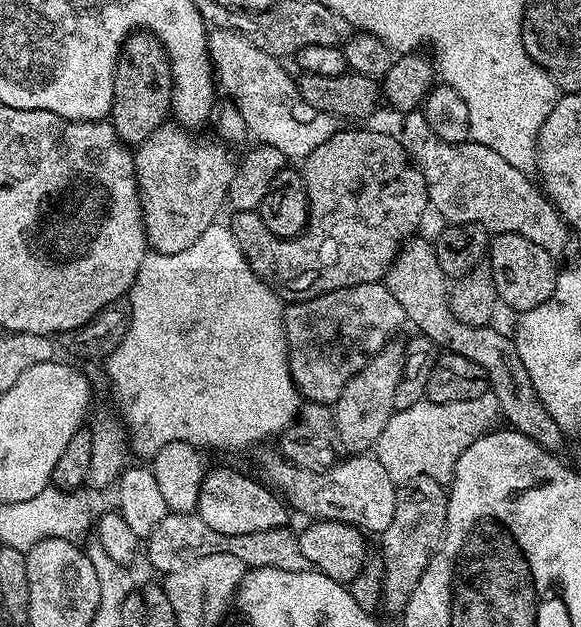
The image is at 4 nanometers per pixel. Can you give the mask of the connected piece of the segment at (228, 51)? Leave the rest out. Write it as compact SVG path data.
M211 28L208 40L210 42L210 63L214 66L217 88L221 92L223 89L230 96L229 100L244 117L249 136L255 142L276 147L276 151L280 151L288 159L294 159L294 157L305 159L309 153L316 151L316 147L320 147L320 143L332 139L332 135L338 132L339 118L324 111L316 111L316 107L308 104L298 89L298 81L295 78L290 78L278 66L281 65L279 58L260 51L260 47L256 47L256 43L252 43L240 33L235 33L233 29Z

